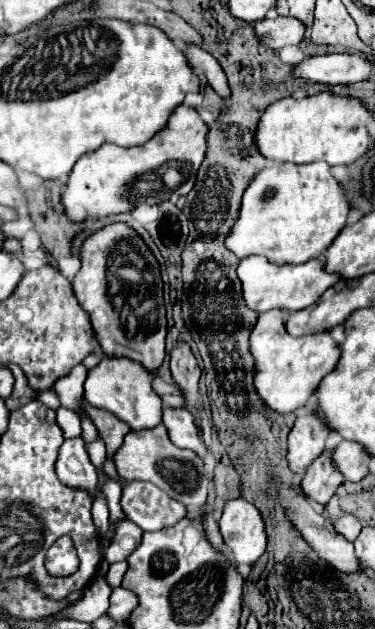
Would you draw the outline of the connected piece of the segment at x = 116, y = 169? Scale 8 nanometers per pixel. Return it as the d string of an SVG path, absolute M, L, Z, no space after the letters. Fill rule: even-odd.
M180 105L168 125L140 147L118 147L104 143L98 151L82 155L74 165L68 181L68 189L62 195L62 203L72 221L84 221L86 217L108 217L132 209L142 201L162 203L174 191L186 195L194 183L198 167L206 157L206 135L208 125L194 107ZM166 171L178 171L178 179L170 181Z

